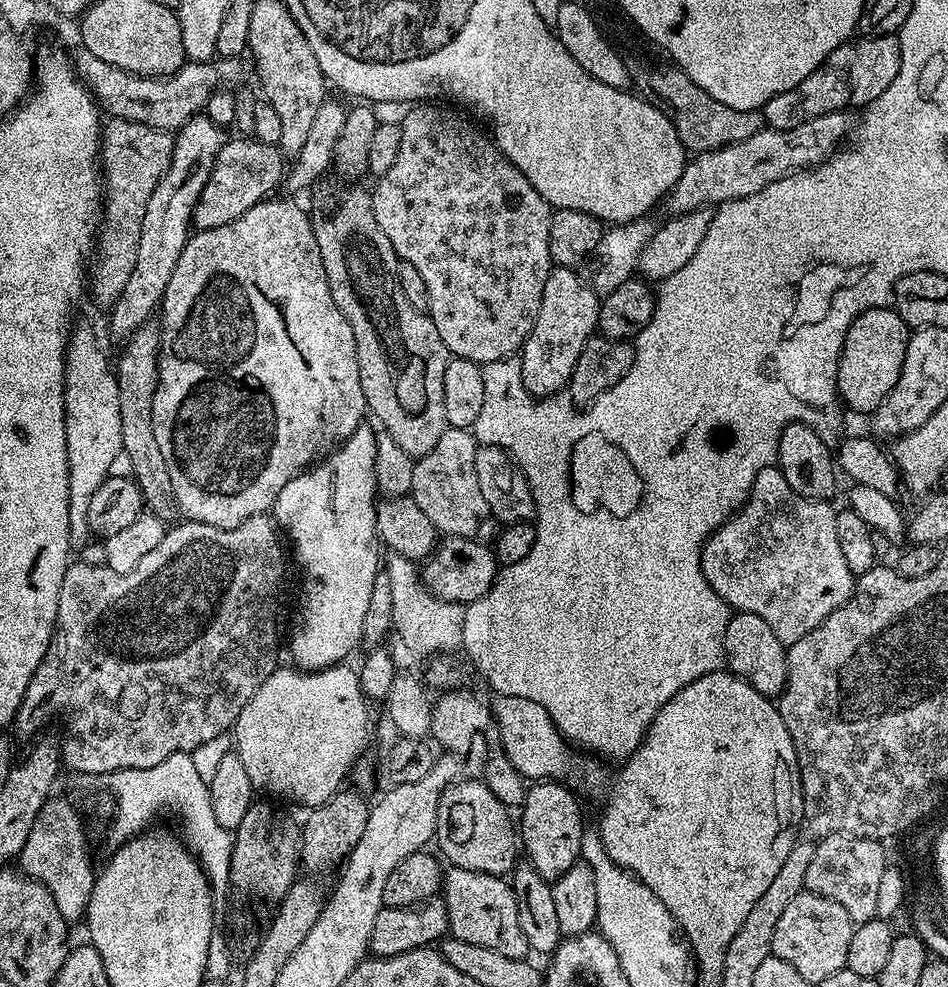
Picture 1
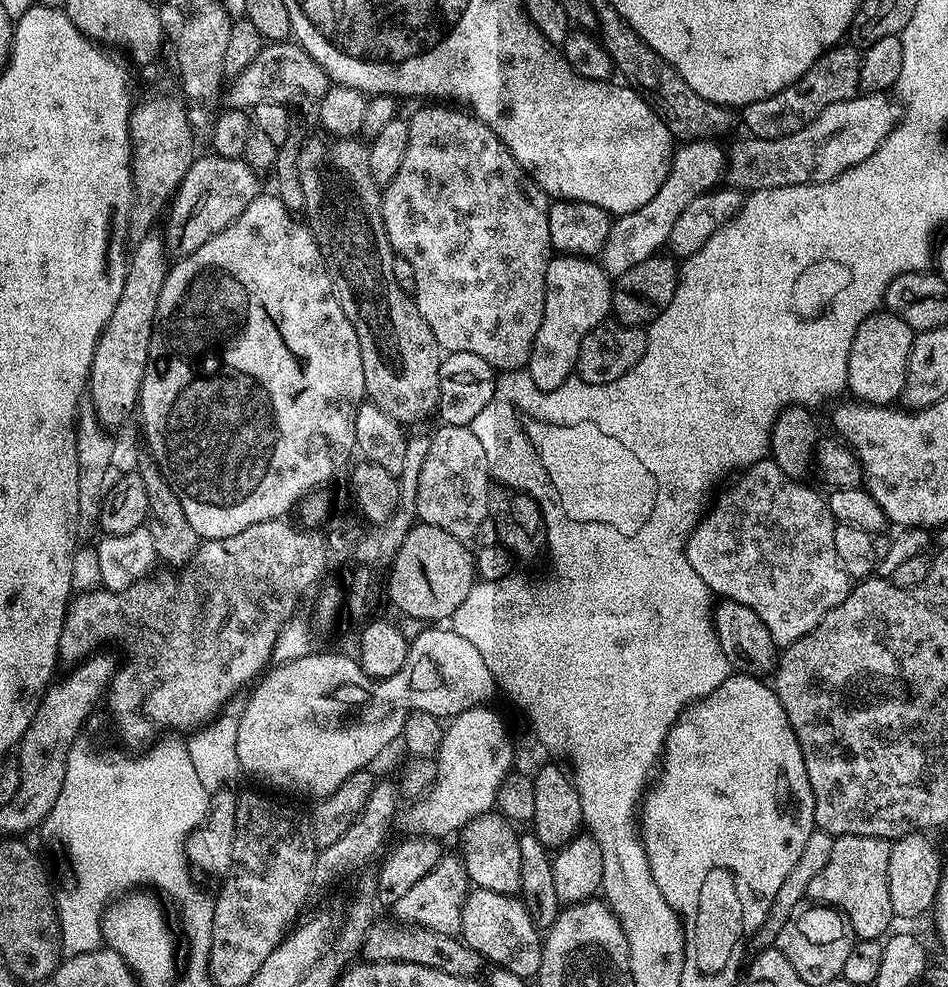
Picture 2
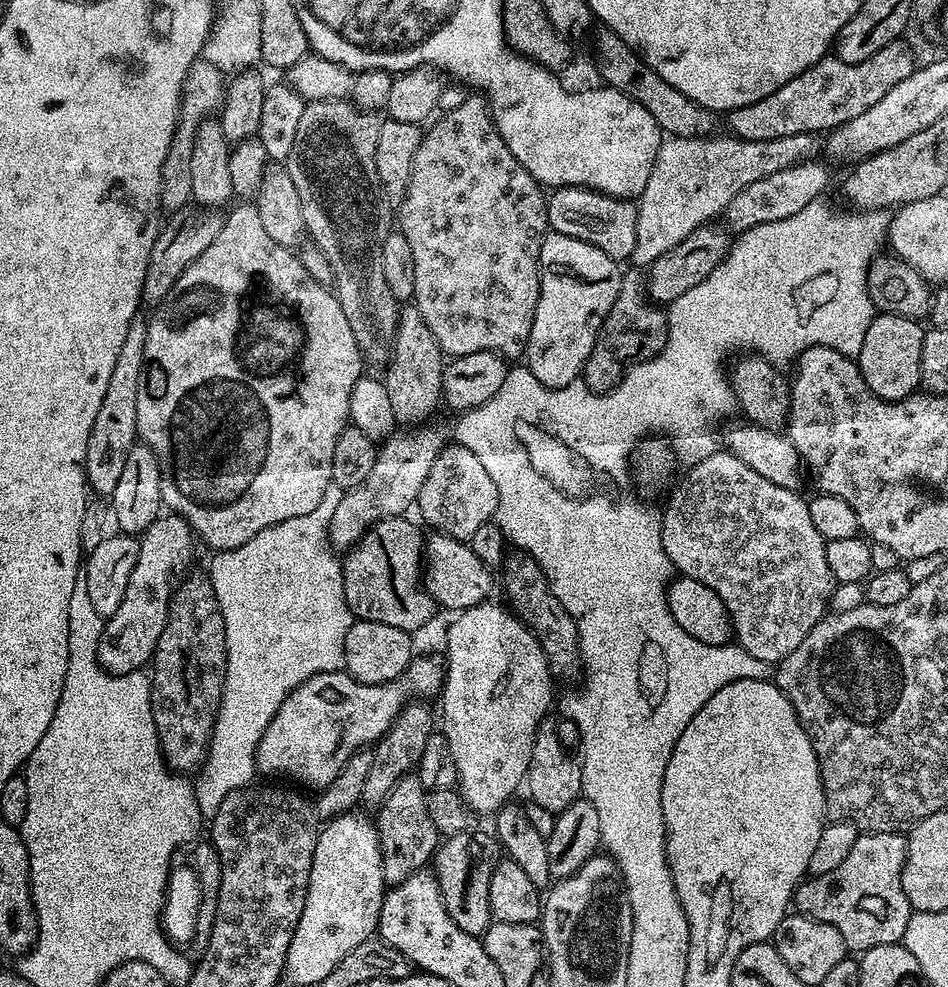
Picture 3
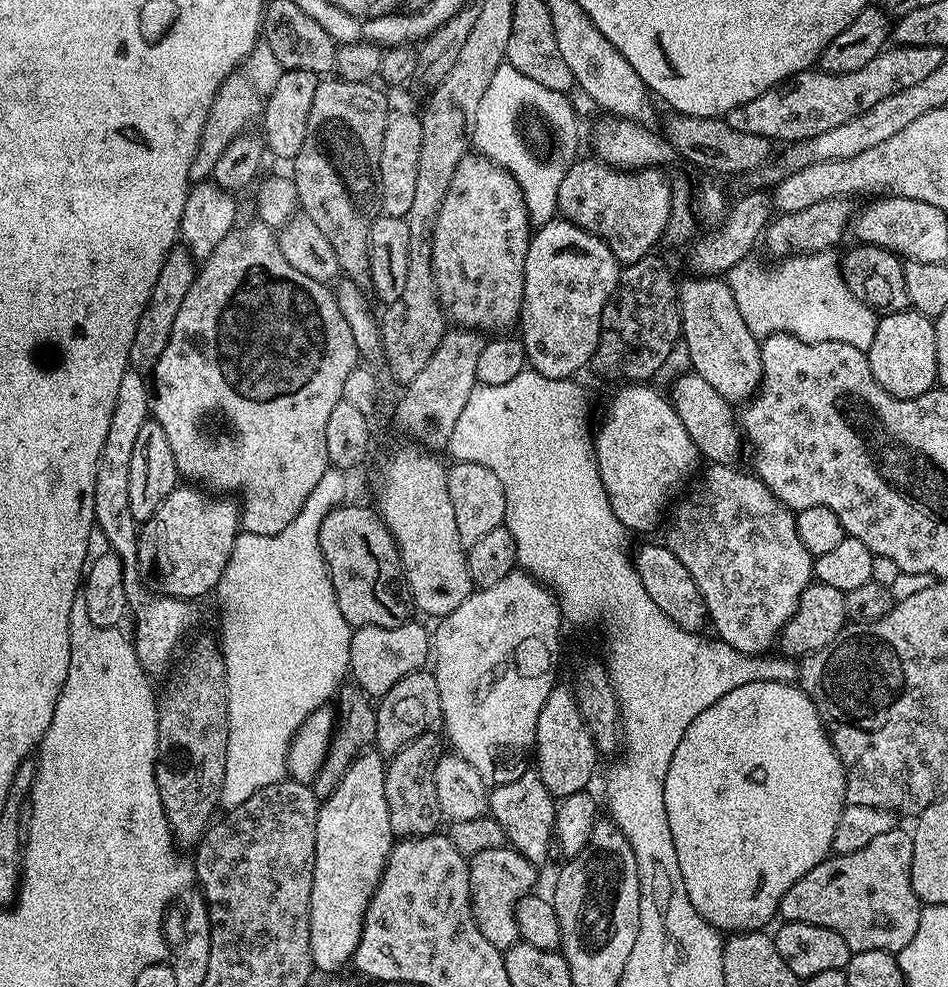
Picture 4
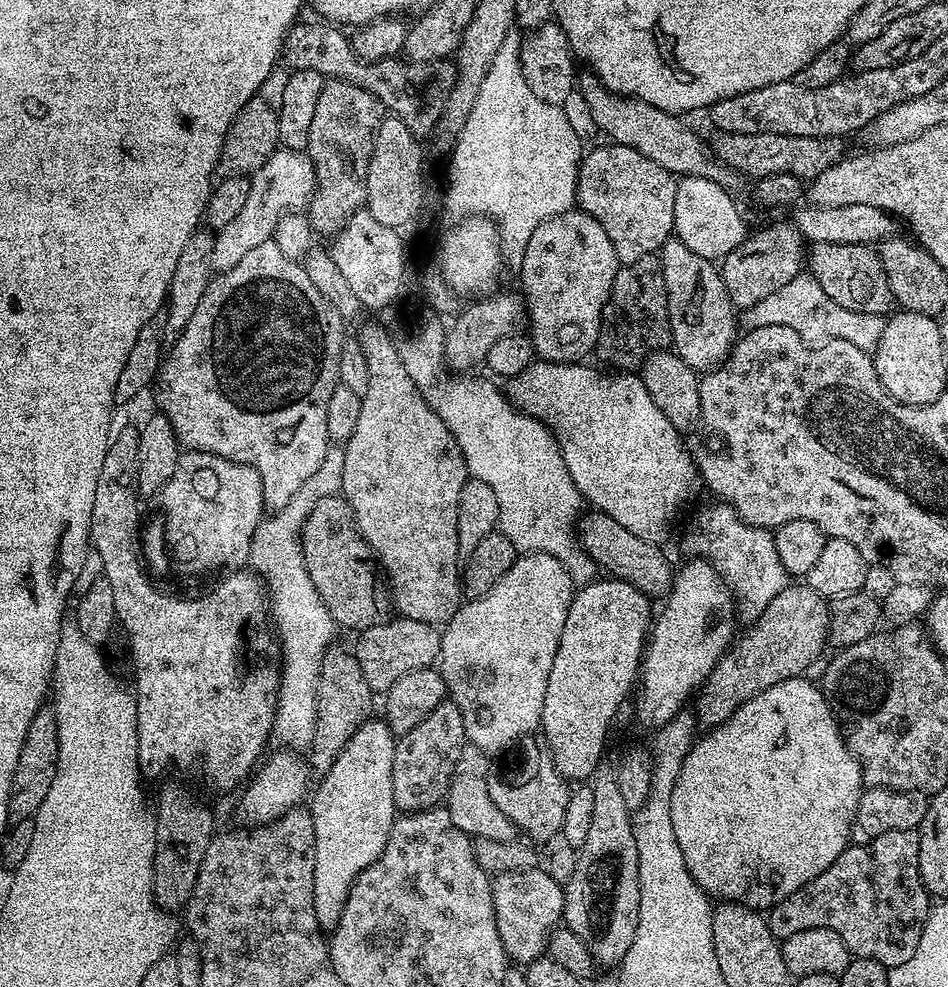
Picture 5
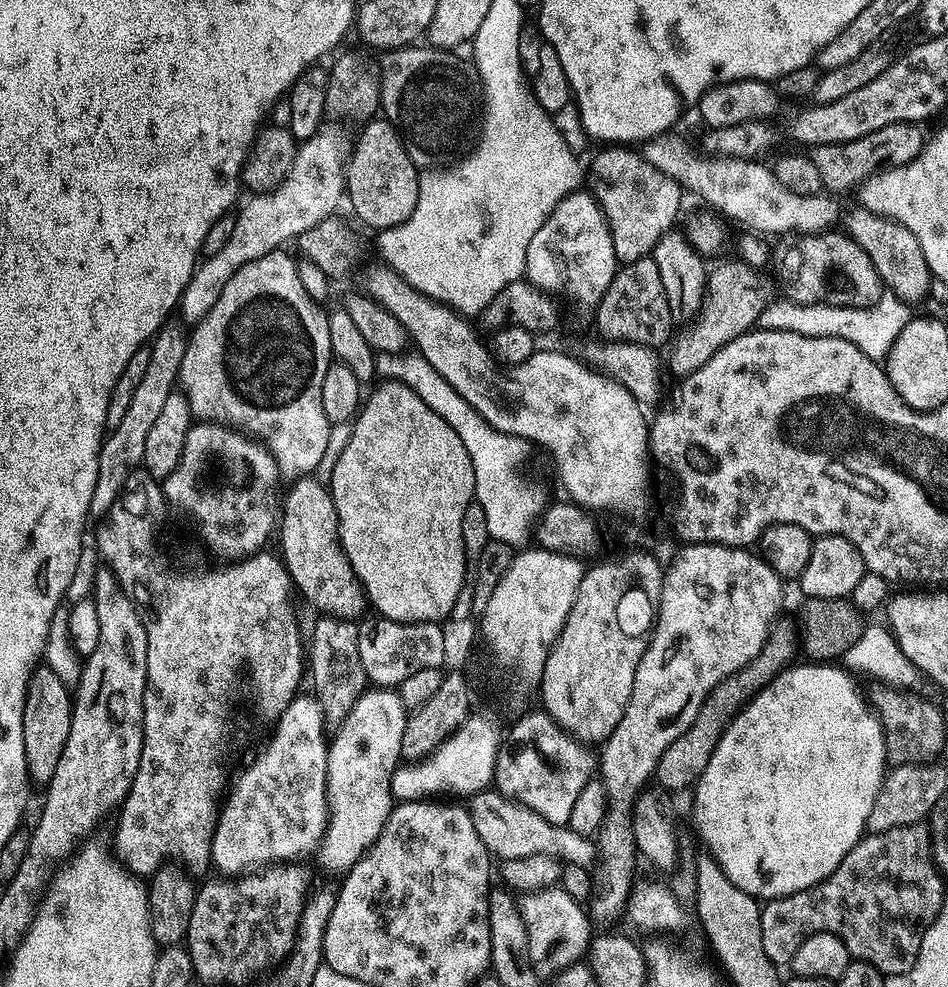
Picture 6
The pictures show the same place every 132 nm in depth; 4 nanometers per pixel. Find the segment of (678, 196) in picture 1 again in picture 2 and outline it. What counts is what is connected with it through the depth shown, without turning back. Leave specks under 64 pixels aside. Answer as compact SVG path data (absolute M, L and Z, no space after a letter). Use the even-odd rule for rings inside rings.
M875 92L846 102L834 102L834 106L826 106L810 126L786 138L744 138L727 155L727 183L749 194L767 188L799 188L801 184L830 182L835 176L858 166L858 162L870 158L900 123L901 105L896 105L890 97L888 92Z

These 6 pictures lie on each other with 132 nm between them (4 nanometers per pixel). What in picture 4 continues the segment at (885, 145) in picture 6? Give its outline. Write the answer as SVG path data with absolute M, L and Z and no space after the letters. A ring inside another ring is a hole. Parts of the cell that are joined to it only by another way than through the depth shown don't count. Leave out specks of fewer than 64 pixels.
M672 114L669 117L664 124L665 133L663 132L667 143L672 144L681 161L689 160L690 163L697 164L708 172L721 172L724 176L736 176L739 172L751 174L757 168L763 168L769 163L773 155L773 141L758 134L742 134L742 130L734 130L734 126L730 126L727 119L718 116L679 114Z

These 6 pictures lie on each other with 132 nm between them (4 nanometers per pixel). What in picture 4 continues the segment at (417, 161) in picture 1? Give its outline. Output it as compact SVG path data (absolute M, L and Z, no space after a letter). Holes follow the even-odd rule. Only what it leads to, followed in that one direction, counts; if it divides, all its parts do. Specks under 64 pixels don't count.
M465 154L442 198L432 230L436 299L455 327L500 334L519 321L529 239L530 221L518 182L485 156Z

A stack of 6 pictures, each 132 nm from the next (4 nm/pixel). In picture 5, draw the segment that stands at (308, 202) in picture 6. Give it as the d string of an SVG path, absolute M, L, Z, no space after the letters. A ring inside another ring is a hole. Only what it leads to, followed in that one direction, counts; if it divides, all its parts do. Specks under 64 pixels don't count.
M280 148L273 152L272 157L257 172L251 173L250 194L246 194L246 206L242 206L241 212L238 213L238 218L234 218L234 222L230 222L230 226L221 228L215 233L212 241L211 267L217 273L221 273L230 266L238 266L238 262L242 262L242 258L246 254L250 254L250 250L254 250L254 246L262 246L269 243L273 239L275 228L280 220L293 210L296 210L292 208L303 209L308 201L312 199L312 194L315 191L316 175L314 174L312 159L308 157L307 151L295 152L289 148Z

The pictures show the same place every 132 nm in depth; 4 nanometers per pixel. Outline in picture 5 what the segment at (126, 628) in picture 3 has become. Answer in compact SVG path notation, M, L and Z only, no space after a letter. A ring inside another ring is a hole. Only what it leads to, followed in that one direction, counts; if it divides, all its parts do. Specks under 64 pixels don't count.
M188 450L174 466L170 482L166 482L166 486L160 489L159 500L164 507L164 536L168 539L168 548L172 551L172 560L178 571L196 576L199 572L216 572L224 567L228 567L228 570L240 570L249 563L250 542L266 512L262 478L258 470L209 452Z

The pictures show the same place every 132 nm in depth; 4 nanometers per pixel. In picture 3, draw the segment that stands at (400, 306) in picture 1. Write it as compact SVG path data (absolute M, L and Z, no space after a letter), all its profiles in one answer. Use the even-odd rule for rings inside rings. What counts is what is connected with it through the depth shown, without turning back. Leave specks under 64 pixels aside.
M347 99L305 103L294 137L294 150L290 150L286 161L290 178L294 178L294 187L298 189L298 202L302 202L304 231L330 262L334 291L342 306L342 314L346 314L346 322L350 322L350 330L354 330L354 342L358 342L365 357L383 357L389 351L398 315L398 301L394 294L390 294L390 286L386 286L386 274L382 274L382 242L388 237L390 225L384 213L386 201L380 191L374 162L381 126L381 121L376 118L373 113L360 111Z

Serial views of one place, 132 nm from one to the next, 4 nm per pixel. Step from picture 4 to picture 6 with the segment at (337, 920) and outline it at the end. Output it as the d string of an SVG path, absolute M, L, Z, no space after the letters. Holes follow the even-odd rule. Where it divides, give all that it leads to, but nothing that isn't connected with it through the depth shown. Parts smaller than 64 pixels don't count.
M373 687L363 692L354 710L335 729L326 766L328 825L318 849L326 871L346 874L382 834L394 807L392 775L402 764L402 730L406 730L409 715L399 691Z

